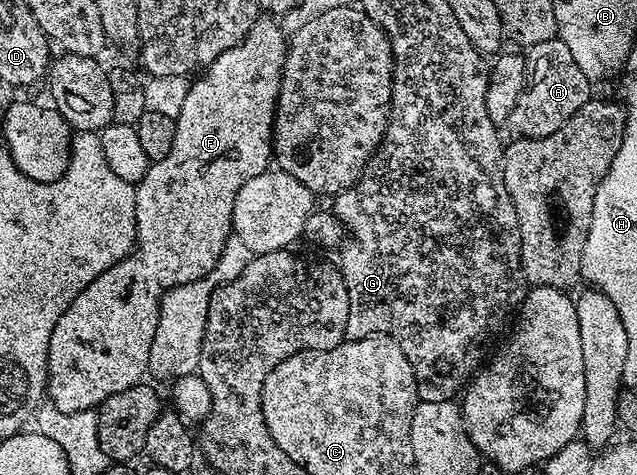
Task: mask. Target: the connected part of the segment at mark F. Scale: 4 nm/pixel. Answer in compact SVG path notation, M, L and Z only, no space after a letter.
M261 16L256 19L254 28L234 48L230 48L218 56L206 69L191 83L189 91L186 92L186 100L182 100L180 114L175 118L176 135L174 136L173 147L170 154L164 160L151 163L145 176L134 186L136 192L136 245L128 257L123 258L118 264L114 264L102 272L58 316L58 324L54 324L54 332L50 336L50 348L48 349L48 388L46 398L52 406L63 413L82 413L84 411L95 411L110 396L118 392L126 392L126 388L139 386L145 381L148 374L148 357L150 356L150 344L154 344L154 332L157 324L160 323L160 300L165 290L174 286L185 286L187 282L197 282L200 278L207 276L218 264L218 260L224 251L226 240L232 233L231 209L234 206L234 198L242 184L246 184L248 178L258 178L259 174L269 169L273 161L272 152L272 121L276 119L276 97L280 91L280 70L284 67L286 52L288 51L288 38L280 31L278 21L272 16Z

